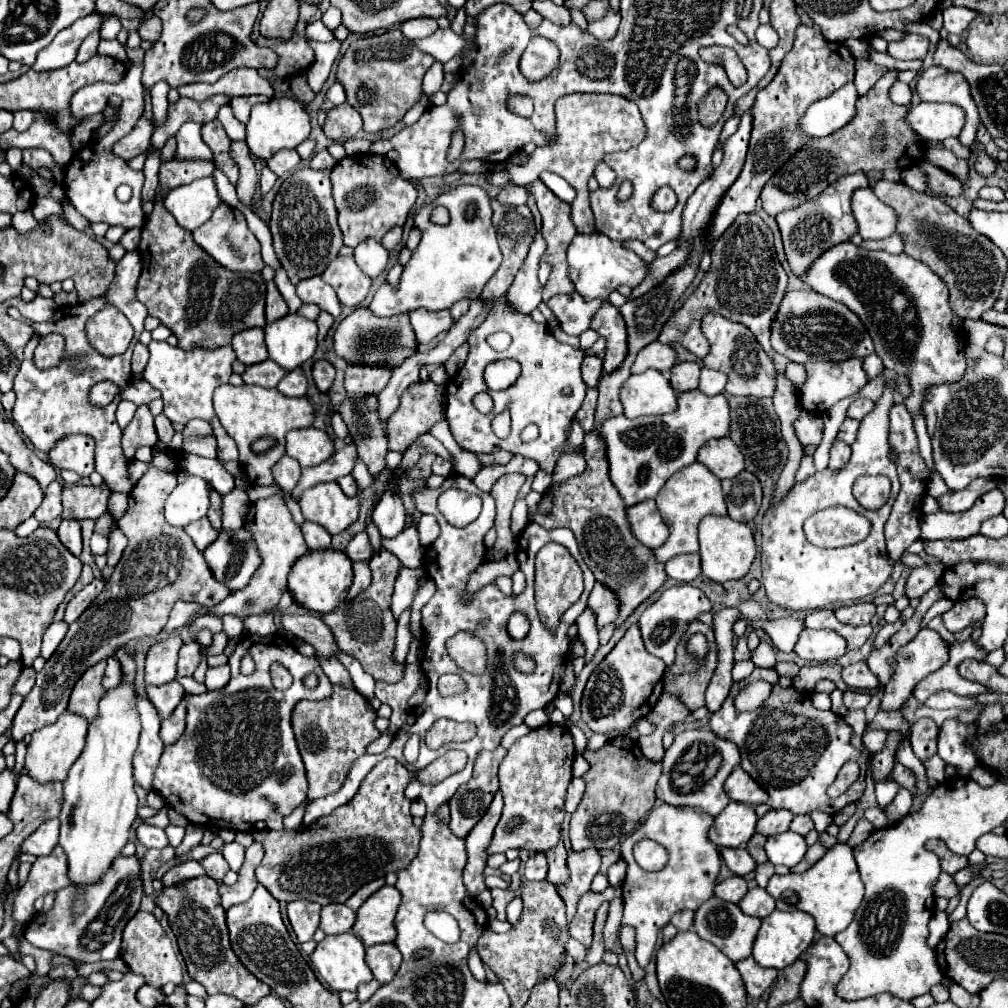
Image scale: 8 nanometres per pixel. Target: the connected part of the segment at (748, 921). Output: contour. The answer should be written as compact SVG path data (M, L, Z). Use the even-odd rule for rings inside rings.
M712 897L698 907L696 917L694 917L694 931L702 939L716 945L724 955L728 955L736 963L736 961L742 961L742 959L752 955L752 945L754 945L754 939L758 935L760 923L762 921L758 917L750 917L750 915L742 913L742 909L738 905L722 901L718 897Z

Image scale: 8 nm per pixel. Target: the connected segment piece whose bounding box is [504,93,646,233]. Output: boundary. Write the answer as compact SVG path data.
M572 93L556 101L556 141L546 147L536 147L536 151L524 165L506 163L504 171L514 185L530 185L542 171L552 171L564 177L578 193L572 203L572 221L578 233L594 233L594 215L588 199L588 179L594 175L596 165L602 163L606 153L628 151L636 147L644 137L646 125L642 121L640 109L632 101L620 95Z

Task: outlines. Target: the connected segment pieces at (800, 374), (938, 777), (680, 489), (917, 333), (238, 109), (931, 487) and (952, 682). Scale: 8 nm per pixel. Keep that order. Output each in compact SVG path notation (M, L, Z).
M790 361L790 363L786 365L786 375L788 375L788 379L794 383L794 391L796 391L796 395L798 395L800 383L804 383L804 367Z
M934 755L934 757L930 757L930 763L924 763L924 767L926 767L926 777L928 777L928 785L930 787L936 787L938 783L942 783L946 777L944 777L944 767L946 767L946 763L938 757L938 755Z
M694 463L692 467L686 467L684 471L678 471L676 475L672 475L672 479L668 479L668 483L660 489L656 503L662 511L664 521L670 525L670 535L672 535L672 539L668 539L662 547L654 549L654 557L658 563L666 563L668 559L682 555L682 553L698 553L698 523L700 523L700 519L706 515L726 515L726 501L722 495L720 479L716 479L716 475L712 475L702 463Z
M850 241L824 251L804 271L804 275L800 275L800 281L820 295L848 305L866 323L884 367L896 375L908 375L912 393L904 399L904 403L914 417L920 455L928 471L934 469L930 437L922 415L922 395L932 385L960 379L966 367L964 335L950 329L952 309L948 305L946 283L928 265L908 257L906 253L892 255L886 251L868 251Z
M264 95L236 97L236 99L230 101L230 107L232 107L232 111L234 111L234 115L236 115L238 121L248 123L248 117L250 117L250 109L252 109L252 105L256 105L256 103L266 103L266 101L270 101L270 99L264 97Z
M930 471L930 475L928 475L928 487L926 487L926 493L932 497L940 497L940 495L948 493L948 485L944 483L944 479L942 479L936 471Z
M974 641L966 643L956 643L950 647L950 659L944 667L934 671L932 675L924 677L916 687L914 687L916 699L924 703L930 695L938 691L952 691L956 695L975 696L988 693L986 686L968 682L958 673L958 666L962 663L962 653L984 653L984 647L976 645Z

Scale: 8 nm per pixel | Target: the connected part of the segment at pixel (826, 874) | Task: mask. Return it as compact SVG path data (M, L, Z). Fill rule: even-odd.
M836 843L834 847L830 847L824 853L824 857L802 875L798 873L772 875L766 889L774 897L776 909L782 909L782 911L800 909L800 911L810 913L816 919L816 929L828 937L834 937L836 933L848 927L864 895L864 883L858 875L852 849L846 843Z

